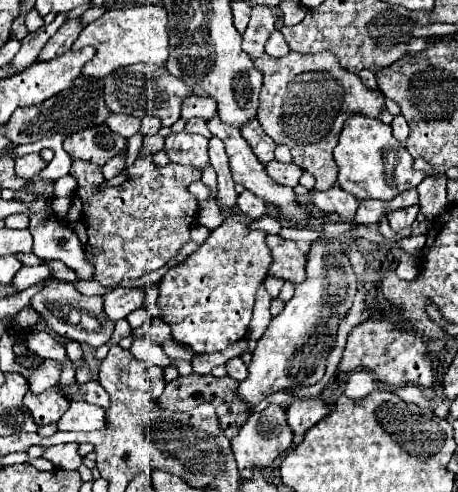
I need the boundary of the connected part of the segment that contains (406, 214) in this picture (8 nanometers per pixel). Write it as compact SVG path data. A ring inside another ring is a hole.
M414 205L414 207L406 207L406 209L400 209L400 211L390 213L390 215L388 215L388 223L390 223L392 231L398 233L398 231L402 231L402 229L408 229L408 227L416 221L418 211L420 211L420 207Z

